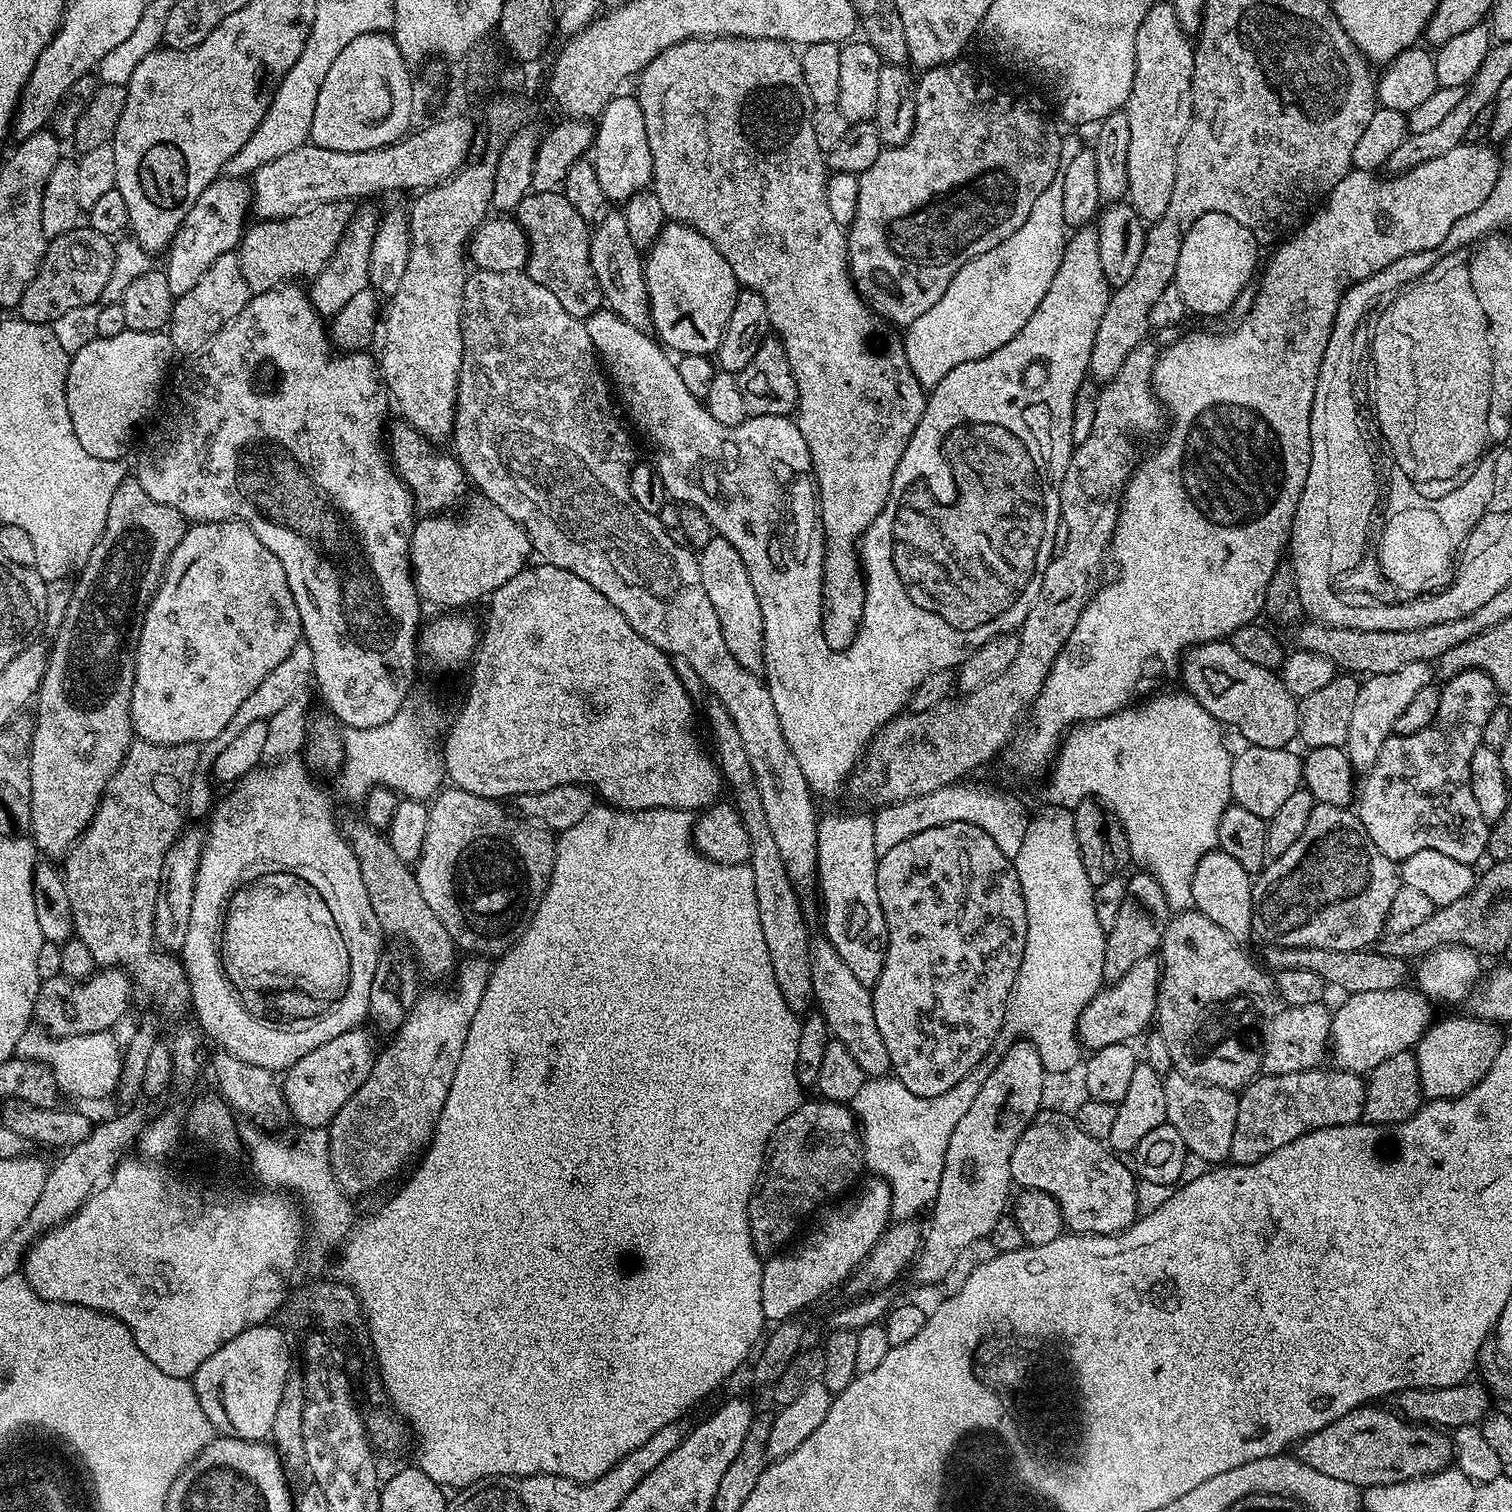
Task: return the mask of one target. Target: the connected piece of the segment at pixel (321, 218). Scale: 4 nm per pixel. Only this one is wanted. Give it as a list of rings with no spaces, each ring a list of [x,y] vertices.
[[[335,200],[333,204],[318,204],[298,216],[288,216],[285,220],[261,220],[253,223],[240,237],[238,255],[242,266],[242,278],[246,280],[249,293],[268,292],[281,284],[299,281],[299,276],[314,278],[326,266],[334,254],[346,226],[352,221],[354,208],[349,201]]]

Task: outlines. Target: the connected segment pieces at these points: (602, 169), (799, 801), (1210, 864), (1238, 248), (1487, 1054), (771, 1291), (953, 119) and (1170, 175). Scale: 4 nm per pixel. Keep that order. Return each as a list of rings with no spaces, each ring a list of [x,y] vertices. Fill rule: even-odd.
[[[616,94],[600,111],[594,128],[594,139],[590,149],[590,159],[598,174],[605,201],[627,202],[630,197],[645,191],[652,182],[652,159],[650,142],[646,142],[646,118],[642,118],[642,106],[635,95]]]
[[[476,270],[464,281],[464,314],[460,317],[460,325],[464,331],[464,349],[462,350],[462,366],[458,378],[458,394],[456,395],[456,425],[452,427],[451,443],[456,443],[454,455],[464,468],[465,477],[472,480],[480,487],[479,495],[489,500],[494,506],[498,506],[514,522],[518,522],[528,532],[532,543],[532,551],[545,564],[553,564],[562,570],[570,570],[570,574],[578,574],[578,578],[586,578],[598,594],[602,594],[616,609],[624,615],[626,622],[638,630],[642,638],[646,638],[654,646],[667,652],[672,658],[686,658],[690,666],[694,666],[694,674],[698,674],[701,685],[711,695],[726,706],[730,712],[730,718],[734,718],[734,726],[738,726],[738,735],[746,746],[746,758],[750,758],[750,770],[754,770],[754,778],[758,786],[758,794],[762,794],[762,810],[766,810],[766,822],[770,822],[770,834],[774,834],[774,843],[782,854],[782,862],[786,862],[786,874],[790,874],[790,882],[797,893],[805,894],[817,887],[818,873],[816,871],[816,859],[818,858],[818,811],[812,805],[814,793],[808,787],[806,778],[798,766],[798,758],[790,750],[790,746],[784,741],[782,728],[778,722],[778,714],[774,710],[774,702],[768,693],[768,685],[759,675],[748,672],[742,666],[738,666],[734,654],[726,650],[726,642],[722,639],[722,626],[718,626],[718,614],[714,614],[714,606],[710,606],[710,598],[706,598],[706,589],[702,586],[700,577],[700,561],[693,549],[685,546],[681,541],[674,539],[662,526],[659,515],[655,512],[642,510],[638,502],[630,494],[630,482],[628,475],[632,473],[633,464],[637,463],[636,448],[632,445],[632,436],[624,429],[625,421],[616,417],[617,405],[614,403],[613,393],[608,390],[609,381],[602,371],[601,361],[596,355],[596,346],[590,342],[590,334],[585,321],[574,318],[562,310],[562,302],[546,290],[546,286],[538,286],[523,271],[519,272],[486,272]]]
[[[1218,848],[1199,860],[1191,878],[1193,907],[1218,926],[1222,926],[1232,940],[1237,942],[1245,942],[1244,940],[1253,935],[1255,901],[1250,880],[1252,880],[1251,873],[1242,869],[1234,858]]]
[[[1217,212],[1202,214],[1202,218],[1190,226],[1186,238],[1182,238],[1178,254],[1174,284],[1187,311],[1196,316],[1222,315],[1243,294],[1244,287],[1251,280],[1253,283],[1258,272],[1256,259],[1260,252],[1261,245],[1256,243],[1254,234],[1250,234],[1242,222],[1234,222],[1234,218]]]
[[[1471,1014],[1465,1016],[1448,1016],[1445,1020],[1437,1019],[1424,1032],[1414,1049],[1420,1075],[1420,1090],[1428,1100],[1453,1100],[1469,1092],[1490,1070],[1498,1058],[1500,1047],[1504,1044],[1505,1033],[1491,1020],[1477,1020]]]
[[[868,1179],[872,1180],[864,1185],[861,1183],[851,1194],[829,1203],[815,1217],[816,1225],[804,1237],[801,1235],[791,1246],[764,1260],[762,1310],[765,1321],[783,1322],[800,1314],[796,1312],[814,1303],[819,1296],[834,1291],[836,1287],[837,1291],[870,1254],[878,1238],[888,1229],[892,1216],[892,1193],[883,1180]]]
[[[967,59],[951,60],[949,64],[934,66],[933,68],[923,69],[916,80],[916,109],[914,110],[914,130],[910,138],[906,138],[904,144],[899,144],[896,148],[885,147],[878,154],[874,161],[874,166],[870,170],[861,172],[858,182],[858,206],[856,216],[851,224],[847,225],[846,237],[848,240],[848,270],[852,278],[852,283],[857,292],[864,297],[870,305],[873,313],[877,317],[885,316],[892,324],[904,324],[910,326],[942,294],[946,294],[946,286],[978,254],[986,254],[986,250],[994,250],[998,242],[1006,242],[1026,218],[1030,218],[1030,210],[1034,210],[1034,202],[1038,202],[1038,194],[1050,186],[1050,182],[1058,179],[1061,171],[1060,163],[1060,142],[1061,133],[1056,133],[1038,113],[1032,108],[1027,108],[1020,100],[1015,100],[1008,92],[1003,92],[1000,88],[995,88],[992,84],[987,84],[970,65]]]
[[[1170,2],[1153,3],[1134,38],[1134,86],[1126,105],[1130,126],[1125,182],[1129,203],[1142,220],[1155,222],[1165,213],[1174,184],[1178,145],[1192,113],[1194,44],[1178,26]]]

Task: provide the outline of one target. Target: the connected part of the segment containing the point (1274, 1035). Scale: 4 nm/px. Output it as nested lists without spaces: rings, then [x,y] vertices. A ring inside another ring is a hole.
[[[1327,1003],[1311,1004],[1310,1006],[1284,1006],[1271,1013],[1264,1030],[1264,1039],[1260,1046],[1260,1072],[1266,1076],[1290,1074],[1291,1072],[1305,1072],[1317,1067],[1320,1059],[1325,1059],[1330,1048],[1332,1035],[1332,1012],[1327,1008]]]

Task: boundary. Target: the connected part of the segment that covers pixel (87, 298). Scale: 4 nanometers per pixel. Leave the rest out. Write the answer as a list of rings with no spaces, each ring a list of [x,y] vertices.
[[[78,226],[66,234],[51,237],[44,249],[40,269],[20,299],[19,319],[52,326],[56,319],[70,310],[96,304],[102,290],[106,290],[106,282],[110,282],[115,253],[113,237],[98,234],[87,226]]]

